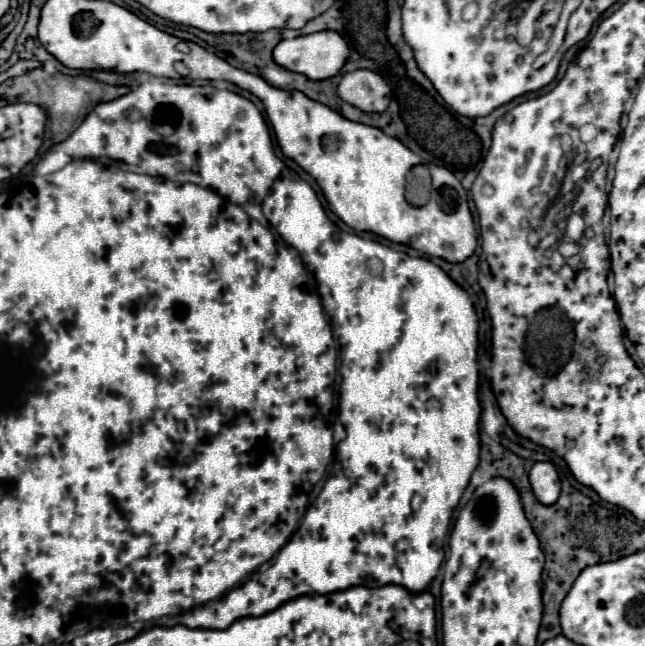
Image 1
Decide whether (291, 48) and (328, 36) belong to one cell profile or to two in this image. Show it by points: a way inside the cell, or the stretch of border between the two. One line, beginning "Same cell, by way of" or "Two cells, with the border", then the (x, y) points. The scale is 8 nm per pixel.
Same cell, by way of (309, 45)

